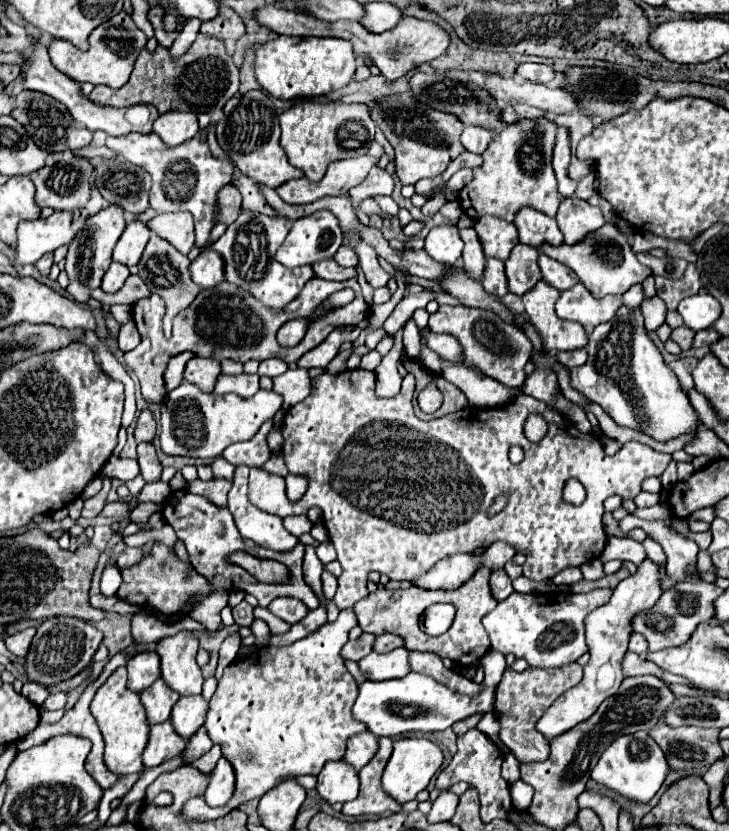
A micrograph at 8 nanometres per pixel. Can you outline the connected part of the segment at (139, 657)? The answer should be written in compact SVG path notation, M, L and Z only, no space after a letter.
M145 650L135 654L133 658L129 658L127 662L127 670L129 670L129 682L127 686L135 692L143 692L145 688L149 688L159 676L159 656L153 650Z

